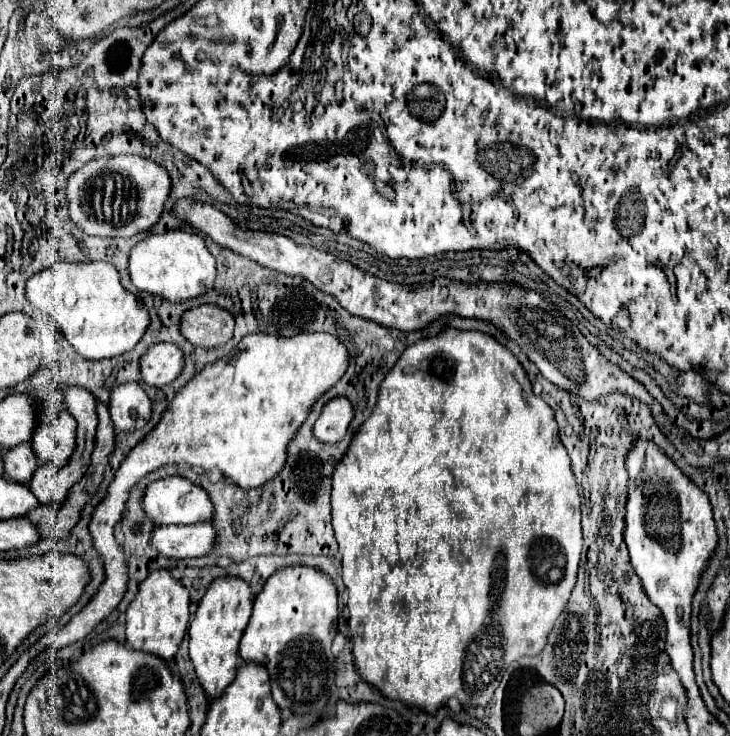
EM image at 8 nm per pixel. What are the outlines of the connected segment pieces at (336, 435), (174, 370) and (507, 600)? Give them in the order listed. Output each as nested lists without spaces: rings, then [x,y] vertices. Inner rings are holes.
[[[334,397],[324,405],[322,415],[314,425],[314,437],[322,443],[338,443],[346,431],[350,421],[354,419],[354,407],[348,397]]]
[[[158,343],[142,357],[140,373],[142,381],[152,387],[164,387],[172,383],[184,367],[184,353],[172,343]]]
[[[444,329],[434,339],[422,339],[408,347],[402,361],[398,361],[398,365],[394,365],[394,369],[386,375],[370,421],[358,429],[348,453],[336,465],[332,477],[332,525],[344,555],[342,579],[350,595],[348,625],[358,673],[368,685],[382,691],[388,699],[398,699],[404,705],[420,707],[428,713],[436,713],[450,697],[456,697],[462,705],[488,703],[494,693],[492,689],[498,687],[502,679],[498,671],[508,669],[518,657],[538,655],[544,649],[546,639],[574,589],[582,553],[578,485],[570,469],[566,447],[558,437],[554,411],[546,401],[534,395],[524,367],[518,367],[518,359],[494,337],[480,331]],[[466,653],[470,653],[474,661],[466,661]],[[464,669],[472,669],[472,691],[468,691],[470,687],[464,681]],[[486,671],[494,671],[494,677],[482,681]]]

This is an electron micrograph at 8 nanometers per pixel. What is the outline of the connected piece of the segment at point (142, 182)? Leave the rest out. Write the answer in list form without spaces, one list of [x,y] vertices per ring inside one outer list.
[[[142,155],[100,157],[78,169],[68,181],[68,209],[72,221],[90,235],[132,237],[156,225],[170,197],[172,181],[164,165]]]

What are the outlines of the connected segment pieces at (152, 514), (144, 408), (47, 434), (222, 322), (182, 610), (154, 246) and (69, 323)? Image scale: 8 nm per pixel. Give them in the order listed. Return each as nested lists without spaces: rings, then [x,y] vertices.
[[[166,477],[160,481],[154,481],[148,485],[142,509],[156,525],[190,525],[190,523],[202,523],[212,519],[214,505],[210,501],[210,495],[204,487],[192,483],[186,477]]]
[[[128,381],[114,389],[110,413],[116,433],[142,429],[152,417],[152,399],[138,381]]]
[[[46,409],[32,437],[36,457],[54,471],[64,467],[76,447],[76,425],[76,419],[68,411],[54,417],[54,409]]]
[[[198,305],[182,315],[180,329],[192,345],[220,347],[234,335],[234,317],[218,305]]]
[[[160,569],[150,573],[142,581],[136,599],[126,611],[126,645],[136,651],[156,653],[164,661],[172,661],[180,649],[180,643],[190,625],[190,595],[186,587],[170,575],[170,571]]]
[[[166,231],[138,241],[130,253],[130,279],[140,291],[162,295],[166,301],[186,301],[214,289],[216,259],[206,249],[204,239],[190,231]]]
[[[106,261],[54,263],[28,279],[26,297],[36,309],[56,319],[64,337],[82,357],[102,359],[126,353],[134,349],[150,325],[150,313],[142,299],[122,287],[116,267]]]

